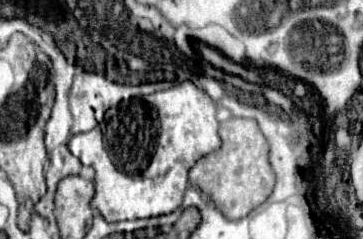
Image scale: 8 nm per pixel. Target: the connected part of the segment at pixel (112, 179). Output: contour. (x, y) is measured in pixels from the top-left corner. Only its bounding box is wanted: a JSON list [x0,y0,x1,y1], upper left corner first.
[69,81,221,223]

